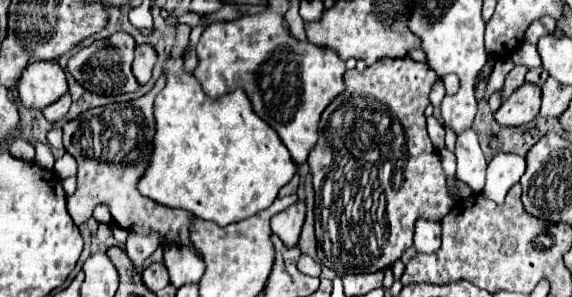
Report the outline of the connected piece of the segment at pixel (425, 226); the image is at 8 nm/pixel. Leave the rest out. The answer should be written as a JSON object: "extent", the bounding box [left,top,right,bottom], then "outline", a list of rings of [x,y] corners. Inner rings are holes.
{"extent":[413,220,441,254],"outline":[[[417,220],[415,224],[415,236],[413,236],[413,246],[417,252],[431,254],[441,246],[441,226],[439,222],[433,220]]]}

